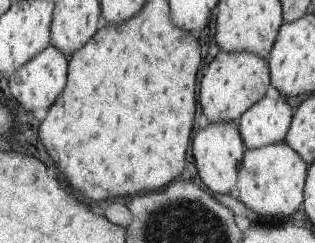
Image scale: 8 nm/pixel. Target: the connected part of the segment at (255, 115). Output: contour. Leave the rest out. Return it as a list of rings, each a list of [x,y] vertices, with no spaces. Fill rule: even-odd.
[[[268,94],[236,120],[246,150],[285,142],[290,122],[293,118],[288,102],[268,98]]]

